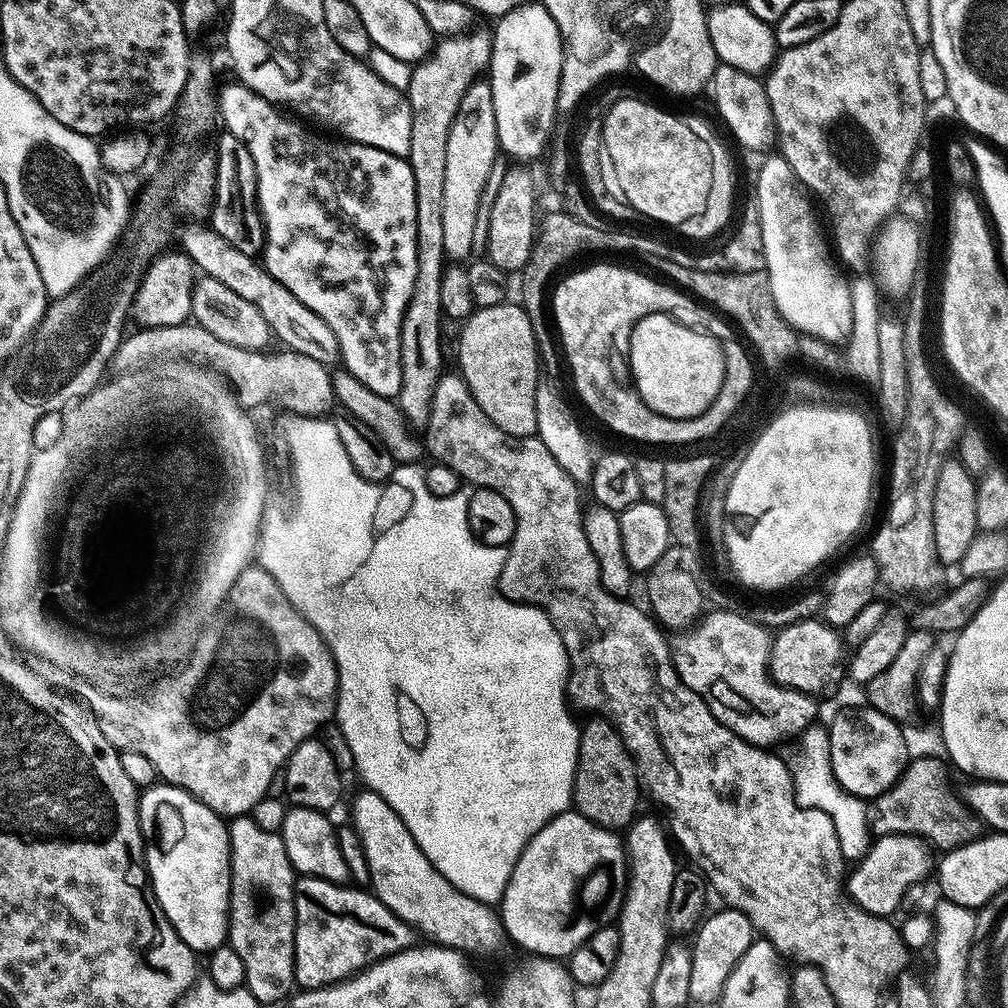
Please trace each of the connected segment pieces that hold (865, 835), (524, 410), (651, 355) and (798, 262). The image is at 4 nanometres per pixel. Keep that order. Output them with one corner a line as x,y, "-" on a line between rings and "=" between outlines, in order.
817,722
808,727
798,742
800,756
796,760
797,768
794,768
793,775
795,800
800,808
820,809
823,813
829,814
831,821
834,822
839,849
842,850
845,861
858,862
868,852
872,841
867,803
842,790
840,783
834,778
829,754
829,734
825,725
=
501,302
476,308
459,325
460,341
456,356
460,359
459,375
463,376
474,402
482,406
486,418
511,436
536,436
535,394
542,375
530,318
519,303
=
659,312
634,326
628,347
628,366
636,392
659,415
678,420
700,416
714,402
724,377
721,341
696,328
682,326
673,316
=
773,154
761,162
760,169
756,172
754,206
758,210
758,222
762,228
762,250
766,254
764,267
770,282
770,294
774,294
774,306
778,306
782,318
786,318
786,322
795,328
797,333
812,335
824,339
827,343
840,346
851,334
850,284
847,279
844,281
845,273
834,263
829,241
825,233
824,236
820,233
820,224
816,221
817,209
814,204
812,209
811,203
813,204
813,201
809,193
796,179
794,170
785,162
783,156

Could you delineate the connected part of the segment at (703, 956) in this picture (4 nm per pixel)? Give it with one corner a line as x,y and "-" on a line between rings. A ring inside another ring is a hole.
721,907
721,912
705,915
701,925
694,932
696,941
691,941
692,962
690,973
690,997
700,1004
715,1005
726,986
726,978
734,970
738,958
746,954
746,950
754,939
754,929
750,918
736,908

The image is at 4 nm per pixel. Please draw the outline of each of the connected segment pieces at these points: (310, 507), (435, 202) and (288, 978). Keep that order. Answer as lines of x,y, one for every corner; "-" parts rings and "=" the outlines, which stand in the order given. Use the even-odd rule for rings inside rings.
297,414
289,415
287,419
288,421
284,424
284,444
288,447
288,460
292,463
292,492
296,497
292,500
292,509
285,516
271,516
271,514
262,516
260,520
259,539
255,543
255,559
258,561
259,567
265,568
274,578
274,582
278,582
282,594
286,594
286,598
296,607
298,614
302,614
302,618
306,618
306,622
310,622
310,626
314,626
314,630
318,630
318,634
322,634
326,646
332,651
332,657
338,670
338,686
340,687
336,691
334,724
340,727
340,732
344,735
344,744
348,747
348,752
352,755
352,760
356,763
356,768
360,771
361,778
364,779
363,787
369,792
376,792
382,798
386,798
386,802
400,815
402,822
406,822
406,830
410,830
410,834
414,834
414,842
418,842
422,854
426,854
426,858
430,858
430,862
434,867
454,887
466,894
470,894
470,898
481,900
486,905
499,905
500,899
503,898
504,891
506,890
506,882
510,882
510,874
514,874
514,866
518,862
522,850
528,845
528,840
534,838
534,834
538,834
538,830
542,830
542,826
546,826
546,822
550,822
555,816
560,816
563,812
567,812
573,807
572,787
574,786
574,778
576,777
581,725
578,723
578,720
576,724
575,718
568,713
568,704
570,705
568,697
570,692
570,669
568,666
568,653
562,650
560,631
554,627
551,620
545,617
543,611
537,609
535,604
518,604
514,600
507,600
500,593
500,575
502,574
506,552
504,548
486,546
482,541
474,538
474,534
470,530
470,522
468,521
468,498
470,492
467,487
460,487
456,493
449,497
435,497
427,489
426,482
424,481
424,472
416,466
397,467
396,471
392,474
391,482
367,480
358,474
358,470
354,470
350,458
346,458
346,450
342,450
342,442
338,438
338,430
332,425
331,419
321,418
319,415
300,416
=
473,27
456,36
443,37
429,51
423,60
412,69
410,86
406,89
413,122
410,131
410,150
406,157
414,174
414,194
416,195
416,257
418,270
410,302
404,311
400,327
400,395
398,403
413,426
427,425
430,406
434,398
434,386
440,380
440,278
446,267
446,257
442,246
442,181
446,170
446,138
450,136
450,122
456,113
462,94
476,83
478,77
487,69
492,57
492,34
486,27
=
251,815
235,817
228,824
230,842
230,902
228,903
227,943
242,957
246,966
245,985
262,1006
287,1001
296,984
296,955
294,930
296,929
296,882
298,873
286,854
286,846
279,832
262,830

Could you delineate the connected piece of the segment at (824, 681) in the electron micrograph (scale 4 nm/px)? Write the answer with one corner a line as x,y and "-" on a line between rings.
820,618
799,620
793,624
783,625
775,633
768,659
768,669
773,680
777,684
809,694
830,691
840,679
843,681
846,676
845,637
840,635
837,629

